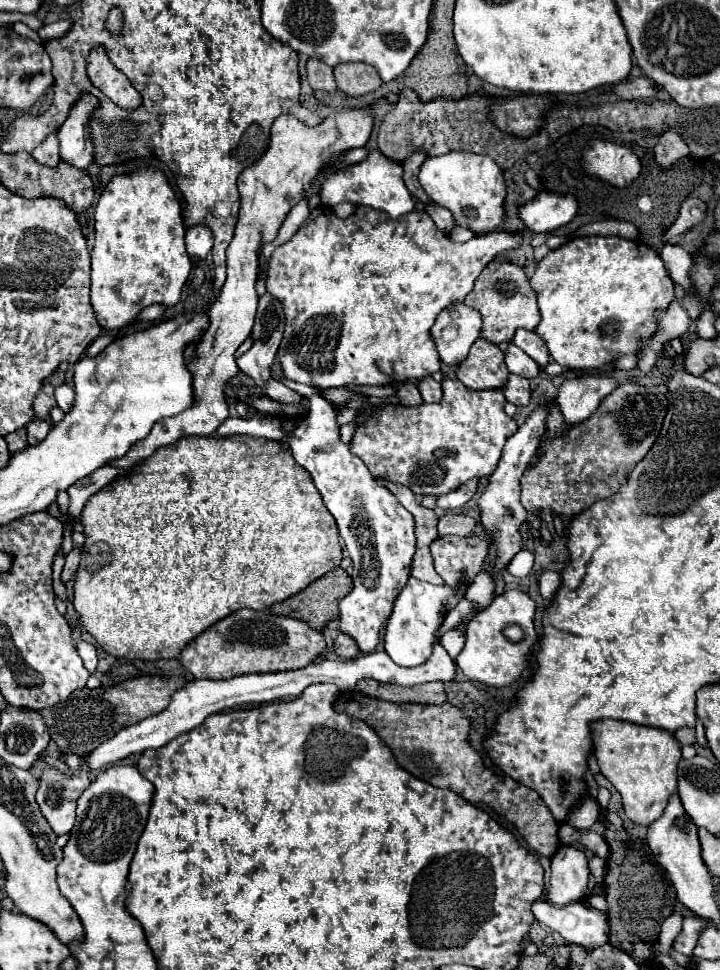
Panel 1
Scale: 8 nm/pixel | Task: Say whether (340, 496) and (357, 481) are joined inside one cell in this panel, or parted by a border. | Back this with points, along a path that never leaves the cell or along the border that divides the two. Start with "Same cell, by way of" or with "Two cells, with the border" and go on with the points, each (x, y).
Same cell, by way of (339, 495)

